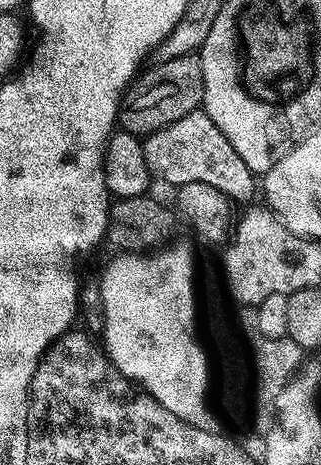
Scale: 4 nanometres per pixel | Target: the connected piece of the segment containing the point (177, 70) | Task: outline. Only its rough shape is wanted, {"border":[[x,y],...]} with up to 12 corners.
{"border":[[198,54],[155,63],[127,88],[118,126],[146,137],[200,110]]}

